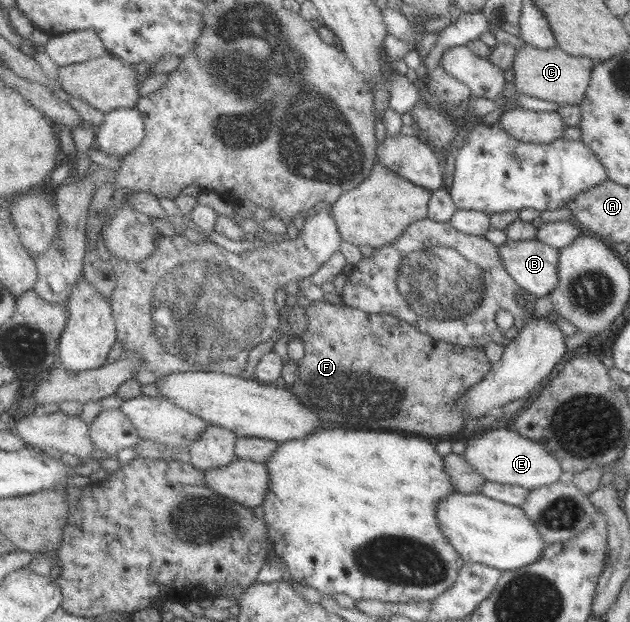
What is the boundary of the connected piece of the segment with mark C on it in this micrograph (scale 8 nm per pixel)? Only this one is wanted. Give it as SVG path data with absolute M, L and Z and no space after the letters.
M523 43L512 62L516 93L555 102L558 106L578 105L590 82L592 66L597 62L593 58L565 54L557 46L539 50Z

